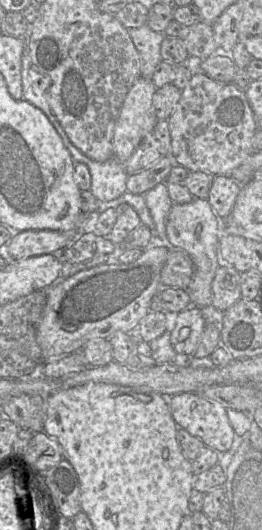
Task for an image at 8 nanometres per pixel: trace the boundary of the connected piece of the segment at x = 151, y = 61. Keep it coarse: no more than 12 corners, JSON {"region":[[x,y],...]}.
{"region":[[146,24],[128,30],[140,56],[141,77],[162,61],[164,33]]}

